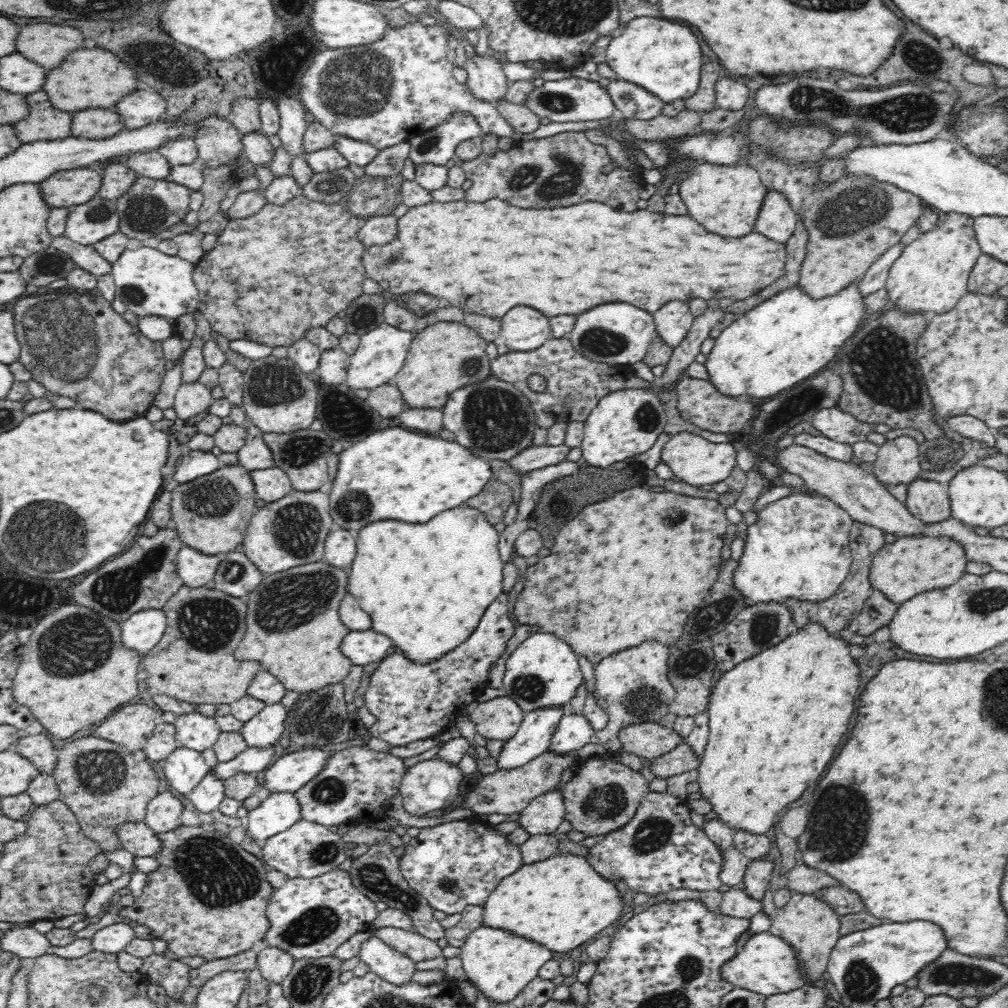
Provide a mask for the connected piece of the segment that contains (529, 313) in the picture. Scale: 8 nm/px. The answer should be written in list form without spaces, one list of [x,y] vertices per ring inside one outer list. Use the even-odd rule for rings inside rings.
[[[516,306],[504,318],[501,318],[498,340],[510,351],[535,351],[552,338],[548,318],[532,308]]]

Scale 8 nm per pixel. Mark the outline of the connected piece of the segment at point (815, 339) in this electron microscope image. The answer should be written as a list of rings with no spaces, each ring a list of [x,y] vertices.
[[[852,283],[837,295],[814,300],[798,286],[756,306],[715,338],[705,366],[708,380],[722,395],[747,400],[772,398],[824,368],[863,322],[863,298]]]

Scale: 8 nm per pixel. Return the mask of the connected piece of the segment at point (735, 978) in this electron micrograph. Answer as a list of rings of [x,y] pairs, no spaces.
[[[770,932],[752,935],[746,944],[739,948],[739,952],[721,967],[720,977],[734,988],[742,988],[766,998],[791,992],[804,985],[804,979],[799,974],[799,961],[792,948]]]

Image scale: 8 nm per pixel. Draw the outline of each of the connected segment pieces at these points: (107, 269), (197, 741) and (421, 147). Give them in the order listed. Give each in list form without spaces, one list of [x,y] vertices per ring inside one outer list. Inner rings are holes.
[[[64,234],[53,237],[51,246],[65,252],[75,262],[76,267],[97,277],[112,272],[111,264],[98,253],[93,245],[74,243]]]
[[[198,712],[177,715],[175,734],[178,746],[198,752],[213,748],[221,734],[215,717],[208,717]]]
[[[456,114],[446,124],[436,126],[411,139],[409,158],[416,167],[425,164],[442,166],[454,156],[461,141],[481,134],[472,116]]]

